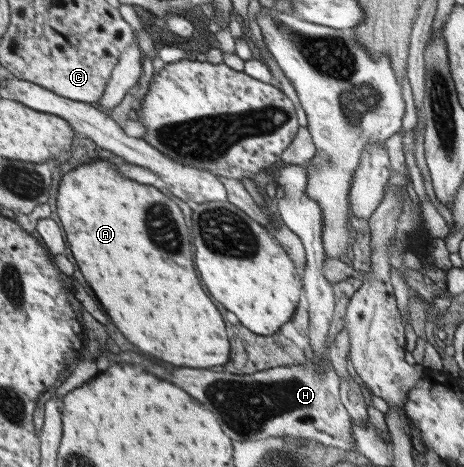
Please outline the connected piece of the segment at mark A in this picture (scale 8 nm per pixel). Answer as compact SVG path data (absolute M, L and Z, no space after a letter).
M93 159L89 164L80 164L63 175L56 206L77 264L85 272L91 288L95 288L97 298L103 302L117 328L127 334L129 342L175 366L213 368L229 362L231 344L225 320L201 286L193 264L191 228L185 224L181 208L171 198L153 185L139 184L123 176L117 165Z

